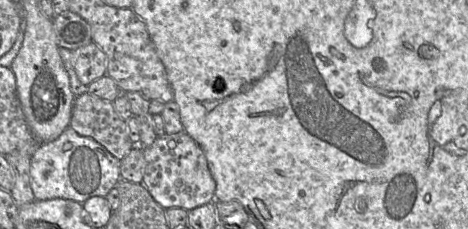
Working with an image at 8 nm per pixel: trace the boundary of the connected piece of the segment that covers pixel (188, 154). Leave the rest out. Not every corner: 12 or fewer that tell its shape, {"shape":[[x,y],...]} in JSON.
{"shape":[[187,132],[143,148],[161,207],[215,201],[207,158]]}

